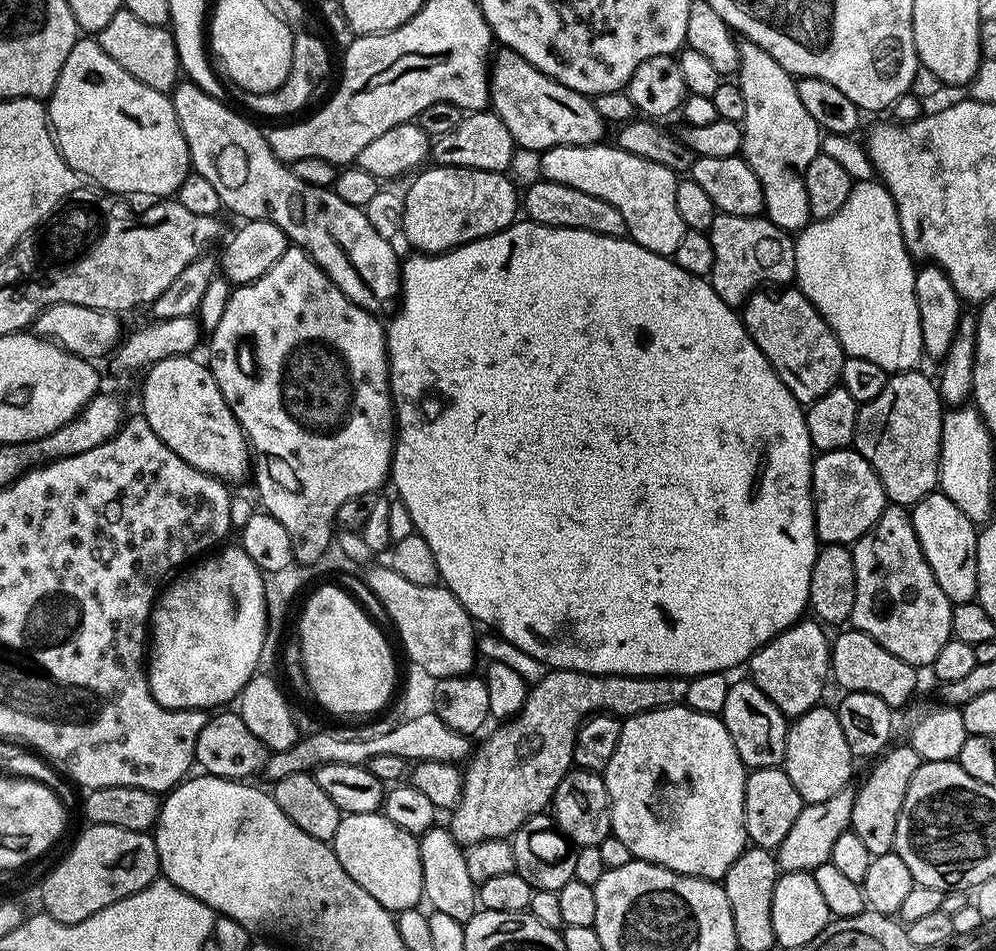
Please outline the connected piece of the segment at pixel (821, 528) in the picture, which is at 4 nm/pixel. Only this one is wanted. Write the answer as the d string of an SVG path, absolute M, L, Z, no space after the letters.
M852 446L822 452L813 459L812 502L816 505L816 538L821 545L855 544L875 526L886 507L884 487L874 466Z

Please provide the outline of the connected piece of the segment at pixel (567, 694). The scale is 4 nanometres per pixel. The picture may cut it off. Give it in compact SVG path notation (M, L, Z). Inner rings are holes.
M565 668L559 670L545 671L544 677L536 684L531 685L528 690L528 697L522 706L522 710L517 712L515 716L503 721L481 744L475 745L474 751L471 753L470 759L467 761L466 767L463 769L463 784L461 786L460 800L457 801L455 807L451 809L452 824L450 823L450 831L452 837L455 838L457 844L467 846L469 844L477 844L478 842L486 842L487 840L503 840L513 836L522 825L532 816L539 816L552 803L552 795L558 790L558 782L562 782L562 778L573 767L572 755L574 754L574 742L576 741L576 731L580 729L581 724L590 716L597 714L611 714L617 718L627 718L629 716L637 716L643 712L649 712L655 708L673 708L679 704L684 704L686 698L686 690L688 689L688 680L682 676L591 676L589 672L571 672Z

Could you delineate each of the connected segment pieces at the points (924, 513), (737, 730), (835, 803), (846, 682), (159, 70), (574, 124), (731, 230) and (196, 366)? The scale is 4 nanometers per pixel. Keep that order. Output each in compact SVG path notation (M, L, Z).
M939 490L911 505L914 534L918 534L918 542L922 546L922 554L938 582L942 586L942 594L954 606L971 604L977 599L978 590L978 558L976 557L977 525L973 524L946 494Z
M733 679L729 683L726 706L722 713L730 742L734 742L734 750L738 750L738 758L742 758L745 769L781 767L786 754L789 717L780 713L778 706L774 706L774 702L770 702L770 698L766 698L766 694L758 690L752 679L743 679Z
M849 786L838 790L838 794L826 798L826 802L805 804L798 814L798 819L794 821L794 826L790 826L790 830L786 833L786 838L782 838L782 842L774 850L779 871L813 873L818 866L829 863L832 859L834 842L838 842L842 833L851 829L855 798L856 788Z
M844 630L840 637L831 641L832 666L830 676L833 681L841 684L844 692L865 692L878 694L882 702L886 702L893 710L900 707L916 692L917 665L902 662L890 650L886 650L872 636L855 630Z
M119 8L114 18L102 26L98 43L110 58L114 58L114 62L118 62L118 66L122 66L122 70L126 70L126 74L138 78L138 82L142 82L142 86L150 86L150 90L171 93L181 79L178 48L171 27L150 26L150 22L142 22L142 18L130 14L128 8Z
M497 47L491 57L488 98L491 111L506 122L506 130L519 147L541 153L547 148L586 146L605 139L606 121L598 114L593 97L562 86L509 48Z
M717 214L708 227L710 246L714 246L714 270L710 277L713 290L722 302L743 305L749 296L765 286L788 286L795 281L795 239L763 215L726 216Z
M195 355L162 358L143 373L144 389L140 404L144 407L142 418L194 470L202 470L216 480L235 486L250 472L248 438L234 418L211 367L199 364Z

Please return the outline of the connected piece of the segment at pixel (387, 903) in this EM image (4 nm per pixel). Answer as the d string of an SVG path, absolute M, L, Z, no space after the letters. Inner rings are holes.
M380 812L341 815L338 834L330 843L342 870L389 912L404 912L425 899L419 839L394 826L388 816Z

